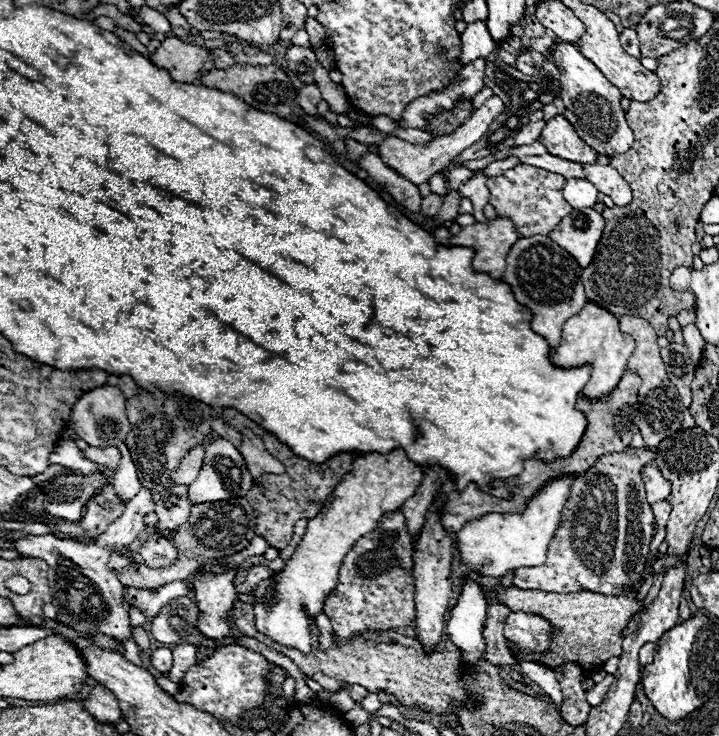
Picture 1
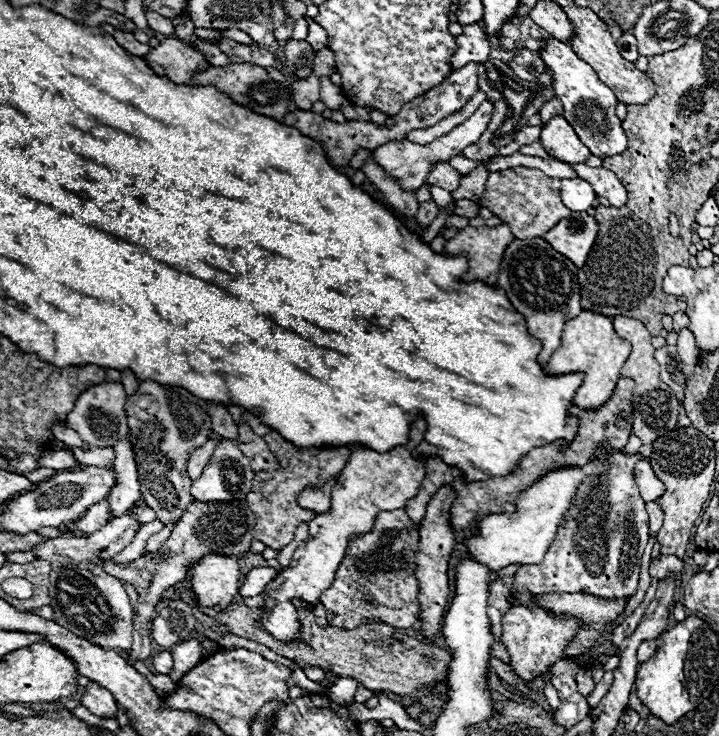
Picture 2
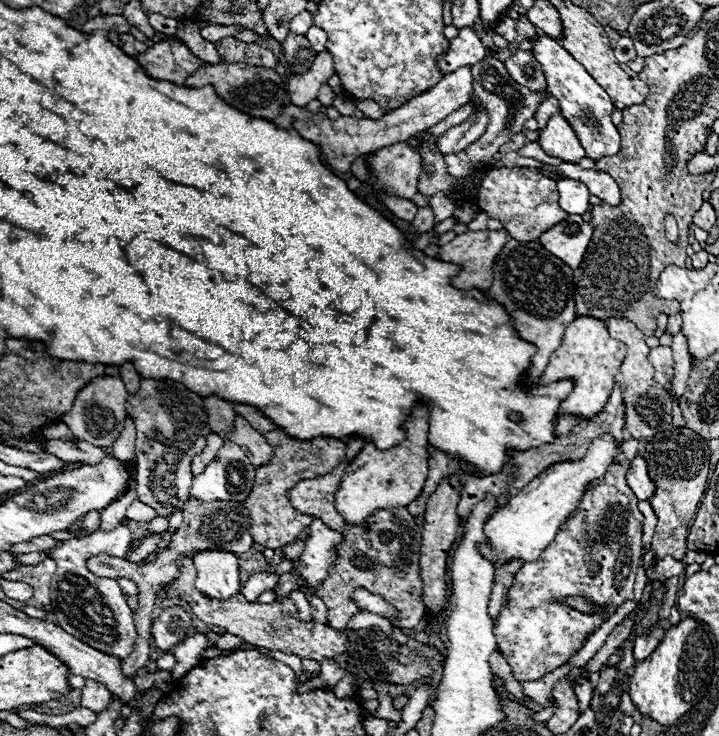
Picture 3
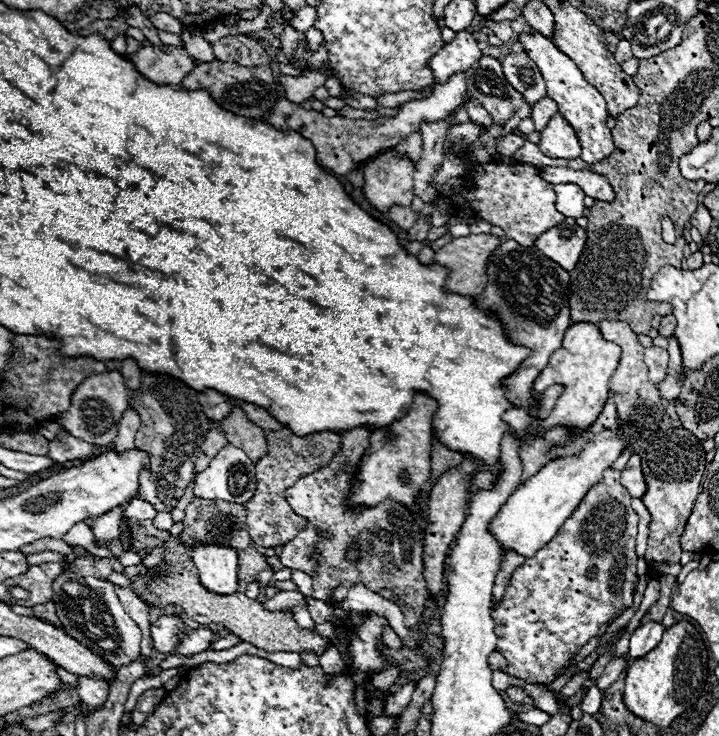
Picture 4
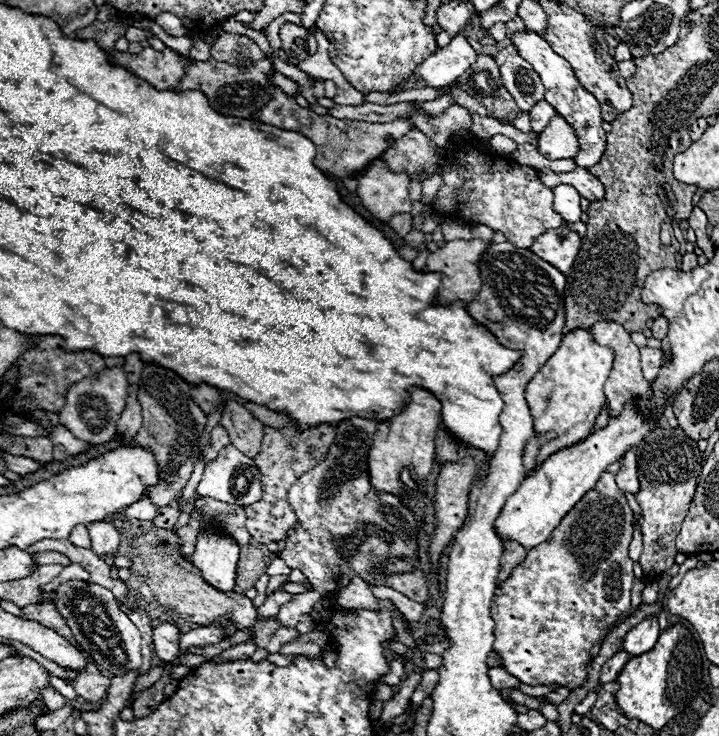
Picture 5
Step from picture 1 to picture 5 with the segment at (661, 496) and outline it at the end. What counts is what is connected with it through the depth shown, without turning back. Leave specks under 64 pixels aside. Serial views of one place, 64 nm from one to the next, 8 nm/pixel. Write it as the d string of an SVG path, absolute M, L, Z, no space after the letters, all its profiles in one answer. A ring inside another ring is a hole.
M626 452L626 456L622 456L620 470L616 472L616 484L624 492L630 492L630 494L638 492L640 482L638 482L638 466L636 466L636 454L634 452Z

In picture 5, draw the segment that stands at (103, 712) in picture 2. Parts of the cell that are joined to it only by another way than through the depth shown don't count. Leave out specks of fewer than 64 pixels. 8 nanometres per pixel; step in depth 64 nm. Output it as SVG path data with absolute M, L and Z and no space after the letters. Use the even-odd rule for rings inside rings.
M90 660L90 662L86 664L86 670L82 670L82 672L78 674L78 678L72 682L72 686L74 686L74 690L76 690L76 694L78 694L80 698L84 698L84 700L88 700L88 702L92 702L92 704L98 704L98 702L102 702L104 696L106 696L106 690L108 690L108 686L110 686L110 678L104 676L104 674L96 668L96 664Z

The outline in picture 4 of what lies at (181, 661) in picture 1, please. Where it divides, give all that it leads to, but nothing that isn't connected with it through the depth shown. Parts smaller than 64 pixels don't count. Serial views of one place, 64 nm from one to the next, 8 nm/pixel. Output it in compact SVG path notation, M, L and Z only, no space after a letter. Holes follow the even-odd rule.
M208 628L192 630L192 632L186 634L186 636L182 638L182 642L178 644L178 654L182 654L182 656L198 654L198 652L206 650L212 642L214 642L214 632L212 632L212 630L208 630Z

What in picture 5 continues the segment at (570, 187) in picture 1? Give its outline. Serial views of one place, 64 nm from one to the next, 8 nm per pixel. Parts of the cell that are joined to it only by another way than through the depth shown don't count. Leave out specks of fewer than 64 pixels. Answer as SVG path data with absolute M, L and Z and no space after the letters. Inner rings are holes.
M560 184L560 186L554 186L552 188L554 192L554 212L558 212L562 216L564 222L578 222L580 220L580 196L578 192L574 192L574 188L566 186L566 184Z

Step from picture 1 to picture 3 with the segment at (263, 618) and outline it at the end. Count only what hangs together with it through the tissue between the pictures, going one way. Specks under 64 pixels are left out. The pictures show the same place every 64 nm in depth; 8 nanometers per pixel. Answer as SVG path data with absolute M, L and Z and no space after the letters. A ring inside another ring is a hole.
M416 402L402 424L406 436L400 444L388 450L378 450L374 442L368 442L354 458L340 484L340 492L336 494L336 508L348 524L362 524L362 520L378 508L408 506L420 496L428 478L428 412L426 404ZM314 520L310 524L310 538L306 542L306 548L300 556L300 564L294 564L294 570L290 574L280 576L280 586L274 588L278 596L286 596L294 590L302 590L298 578L302 576L312 592L316 592L316 586L328 576L328 566L334 560L334 548L342 542L342 534L326 528L320 520Z

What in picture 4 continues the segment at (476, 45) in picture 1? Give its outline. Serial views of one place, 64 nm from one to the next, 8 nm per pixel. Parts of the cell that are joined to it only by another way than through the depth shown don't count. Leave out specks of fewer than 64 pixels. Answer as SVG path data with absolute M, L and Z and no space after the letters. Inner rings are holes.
M462 30L454 36L452 42L444 44L444 48L430 58L428 66L434 74L436 84L444 84L456 72L466 72L476 60L482 58L482 52L476 46L476 40L470 32Z

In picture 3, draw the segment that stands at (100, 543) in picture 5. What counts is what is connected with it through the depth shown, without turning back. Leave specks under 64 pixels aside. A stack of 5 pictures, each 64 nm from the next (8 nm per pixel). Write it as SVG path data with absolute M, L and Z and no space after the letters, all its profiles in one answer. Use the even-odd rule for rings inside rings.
M136 482L130 484L130 492L126 492L124 496L118 498L118 502L110 504L110 508L106 508L102 512L102 520L100 520L100 530L114 530L126 516L126 508L136 500Z

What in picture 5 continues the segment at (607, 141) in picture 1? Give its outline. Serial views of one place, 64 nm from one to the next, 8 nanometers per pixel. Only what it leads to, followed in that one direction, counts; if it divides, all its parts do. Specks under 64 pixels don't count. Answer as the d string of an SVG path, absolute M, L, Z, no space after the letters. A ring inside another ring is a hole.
M516 32L516 34L510 36L510 40L516 46L518 54L524 60L528 60L530 66L534 68L534 72L540 76L540 80L542 80L542 84L546 88L544 100L550 106L554 106L556 114L560 114L574 128L574 132L578 136L578 144L580 144L578 156L572 158L576 162L576 166L580 166L580 168L594 166L602 158L604 148L606 148L606 132L602 130L602 116L600 116L600 104L598 104L598 100L594 100L594 96L590 96L590 92L586 92L578 84L578 80L576 80L570 64L566 60L562 60L562 56L558 56L542 40L542 36L534 34L534 32Z

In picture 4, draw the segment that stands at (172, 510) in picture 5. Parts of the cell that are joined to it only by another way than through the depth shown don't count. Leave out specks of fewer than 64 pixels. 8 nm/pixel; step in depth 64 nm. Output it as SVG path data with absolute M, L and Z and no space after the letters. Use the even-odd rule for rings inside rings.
M164 510L164 512L158 512L158 516L154 518L154 526L160 528L160 530L170 530L174 526L174 520L172 520L172 512L170 510Z

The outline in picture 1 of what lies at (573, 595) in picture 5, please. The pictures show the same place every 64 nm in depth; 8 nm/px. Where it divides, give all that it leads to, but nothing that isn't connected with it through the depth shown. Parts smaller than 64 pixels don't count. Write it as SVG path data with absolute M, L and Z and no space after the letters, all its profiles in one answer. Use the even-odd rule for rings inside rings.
M628 448L600 456L594 468L582 474L570 492L564 510L580 510L580 520L562 520L548 544L548 556L542 566L518 568L514 586L520 590L544 592L580 592L590 590L606 596L620 596L638 590L646 566L648 546L654 536L654 514L644 498L640 466L654 460L656 454L644 448ZM512 612L504 622L504 636L506 636L506 642L510 642L518 650L516 660L536 662L532 660L528 650L540 652L540 654L550 650L552 624L538 614Z

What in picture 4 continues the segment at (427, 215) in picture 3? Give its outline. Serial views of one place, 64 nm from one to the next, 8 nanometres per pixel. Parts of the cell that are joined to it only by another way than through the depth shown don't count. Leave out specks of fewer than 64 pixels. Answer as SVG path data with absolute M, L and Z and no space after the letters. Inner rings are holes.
M418 218L418 220L416 220L416 224L408 230L408 236L410 236L410 240L424 242L424 240L426 240L428 230L430 230L430 222L428 222L428 220L424 220L424 218Z

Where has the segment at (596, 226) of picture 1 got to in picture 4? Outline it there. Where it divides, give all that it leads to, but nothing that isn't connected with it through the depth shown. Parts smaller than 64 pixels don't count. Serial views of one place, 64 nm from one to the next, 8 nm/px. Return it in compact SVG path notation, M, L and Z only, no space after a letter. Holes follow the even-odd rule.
M566 218L558 228L546 230L534 242L534 246L544 256L554 260L568 272L574 270L574 264L578 262L578 256L580 256L584 244L586 244L586 230L582 230L576 224L576 220L570 220L570 218Z

